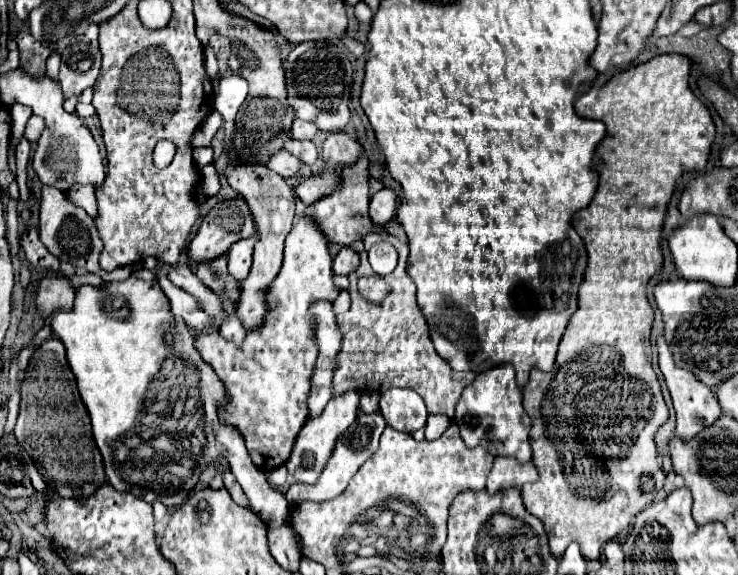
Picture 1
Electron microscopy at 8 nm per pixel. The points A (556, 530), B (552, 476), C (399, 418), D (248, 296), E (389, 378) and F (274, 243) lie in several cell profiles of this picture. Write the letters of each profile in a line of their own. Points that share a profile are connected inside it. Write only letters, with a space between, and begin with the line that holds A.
A B
C
D F
E

